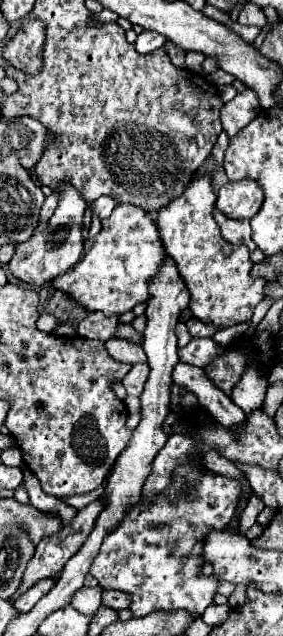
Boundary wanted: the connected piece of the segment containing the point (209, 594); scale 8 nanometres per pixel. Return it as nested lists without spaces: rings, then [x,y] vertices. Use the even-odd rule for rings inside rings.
[[[189,465],[178,466],[173,472],[174,483],[157,500],[139,500],[127,508],[121,524],[111,530],[93,560],[89,574],[97,578],[101,588],[119,590],[131,596],[129,610],[133,618],[143,618],[149,612],[185,610],[193,618],[203,616],[205,608],[213,604],[217,594],[217,576],[203,576],[203,556],[199,548],[179,548],[183,534],[189,530],[203,530],[203,540],[211,530],[225,530],[235,514],[241,486],[235,478],[225,478],[213,472]],[[181,491],[186,495],[181,496]]]

